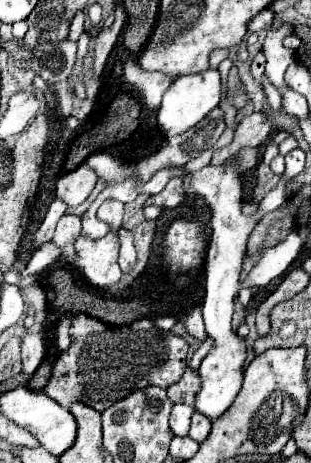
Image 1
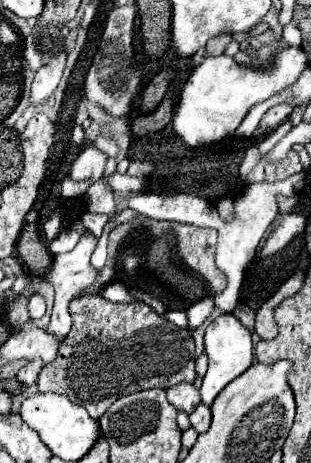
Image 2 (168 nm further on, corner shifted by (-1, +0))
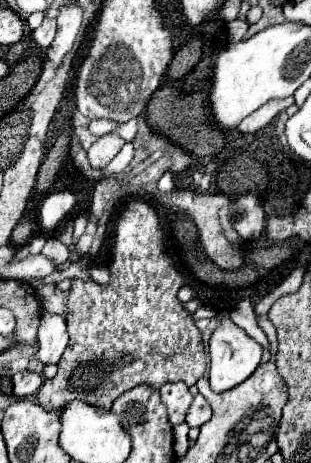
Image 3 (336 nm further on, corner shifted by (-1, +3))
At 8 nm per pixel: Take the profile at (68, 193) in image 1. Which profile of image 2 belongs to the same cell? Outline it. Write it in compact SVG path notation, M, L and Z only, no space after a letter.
M86 145L84 151L72 163L70 177L74 181L84 181L84 179L98 181L102 177L102 173L104 173L106 159L108 159L108 155L102 153L96 145Z

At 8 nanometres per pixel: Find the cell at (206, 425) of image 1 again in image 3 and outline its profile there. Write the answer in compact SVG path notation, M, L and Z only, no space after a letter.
M196 394L192 406L190 406L188 414L186 414L186 422L188 422L188 426L192 426L192 428L200 428L202 424L206 424L206 422L210 420L210 416L212 416L212 410L210 410L206 398L204 398L202 394Z

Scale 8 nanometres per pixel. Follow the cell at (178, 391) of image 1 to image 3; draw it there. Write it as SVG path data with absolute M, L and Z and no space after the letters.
M172 382L172 384L164 384L160 388L160 396L162 402L168 408L168 418L172 424L180 424L186 418L186 412L194 400L194 396L190 394L188 386L184 382Z

